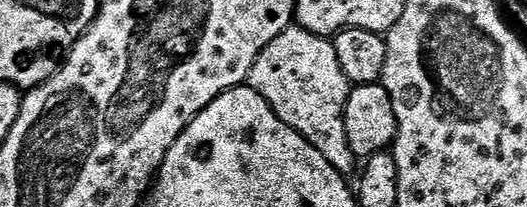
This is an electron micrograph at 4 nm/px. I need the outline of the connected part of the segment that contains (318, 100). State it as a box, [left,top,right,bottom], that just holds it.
[247,26,358,174]

